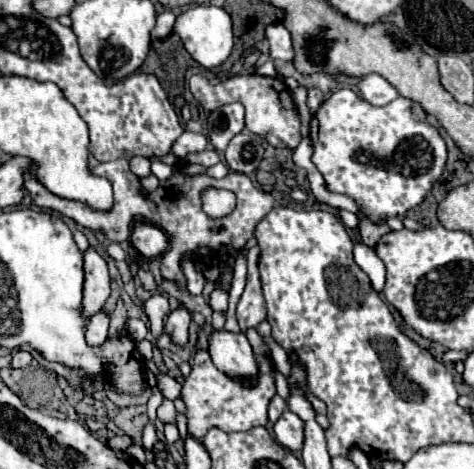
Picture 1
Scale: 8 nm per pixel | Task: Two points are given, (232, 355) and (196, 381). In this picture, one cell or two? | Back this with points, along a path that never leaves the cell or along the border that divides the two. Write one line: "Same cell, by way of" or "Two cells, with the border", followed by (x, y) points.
Two cells, with the border (208, 351), (214, 365), (220, 371), (226, 373), (226, 375), (255, 379), (258, 374), (258, 364), (245, 332)

